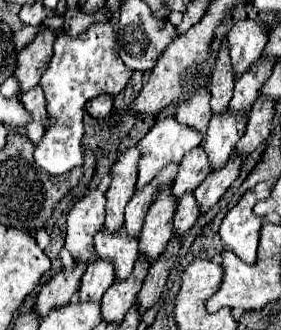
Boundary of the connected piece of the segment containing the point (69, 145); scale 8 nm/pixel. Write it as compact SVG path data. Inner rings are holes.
M109 21L93 23L89 25L81 35L71 37L65 31L61 31L55 39L53 45L53 57L49 61L47 71L43 73L39 87L43 89L45 101L47 101L47 117L51 125L45 129L41 141L35 145L35 161L41 169L45 169L51 175L63 175L71 171L77 165L83 165L83 147L81 147L81 137L83 137L83 105L93 99L95 95L101 95L103 91L107 95L117 95L125 89L125 85L131 79L131 69L123 65L123 61L115 55L115 31Z

